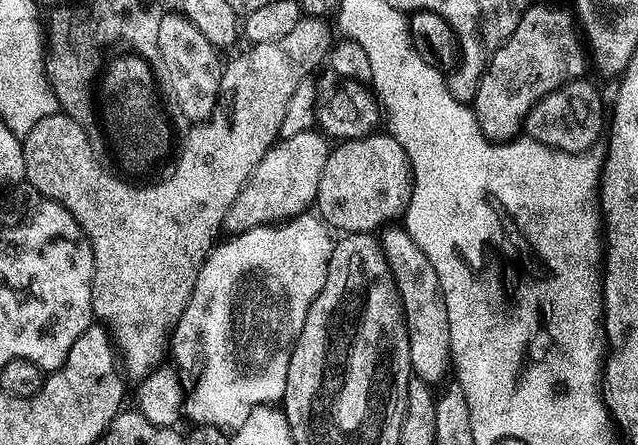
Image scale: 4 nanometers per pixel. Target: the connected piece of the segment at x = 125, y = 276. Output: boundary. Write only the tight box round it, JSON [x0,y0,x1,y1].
[21,18,330,377]

